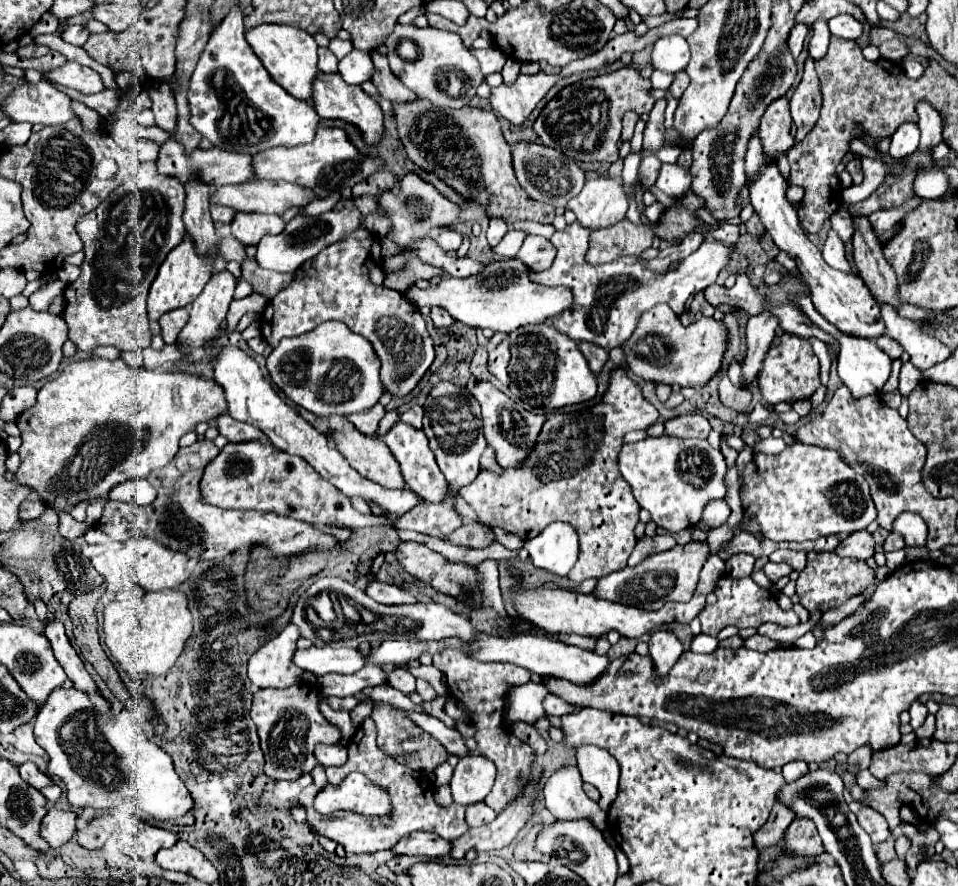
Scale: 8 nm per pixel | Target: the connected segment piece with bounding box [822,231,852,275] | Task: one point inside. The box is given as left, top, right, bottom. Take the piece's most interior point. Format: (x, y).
(833, 252)

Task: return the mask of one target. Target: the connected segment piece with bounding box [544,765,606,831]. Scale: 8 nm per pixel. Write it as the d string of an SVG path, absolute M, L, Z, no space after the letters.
M576 765L560 767L550 775L544 785L544 801L546 809L556 819L588 817L598 829L606 829L606 813L598 809L598 803L584 793L582 777Z

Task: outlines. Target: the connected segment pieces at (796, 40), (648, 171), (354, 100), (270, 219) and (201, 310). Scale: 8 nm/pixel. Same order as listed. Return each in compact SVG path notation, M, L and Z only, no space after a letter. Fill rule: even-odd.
M796 25L796 27L792 27L792 31L790 31L790 35L788 35L788 47L790 47L790 53L792 53L794 59L796 59L796 57L800 55L800 51L802 51L802 43L804 43L806 33L808 33L808 27L806 27L806 25Z
M646 153L646 157L644 157L642 163L640 163L640 173L642 173L642 177L644 177L644 187L652 187L652 185L654 185L656 177L658 177L660 165L662 165L662 163L660 163L654 155L648 155L648 153Z
M320 71L316 75L316 83L312 85L312 103L316 107L316 113L322 119L342 119L348 123L354 123L362 133L368 143L374 143L380 139L382 129L384 129L384 113L380 105L362 91L360 85L348 85L342 81L340 73L324 73Z
M236 213L232 223L232 235L242 245L258 245L264 235L278 235L284 229L284 221L278 215L260 213Z
M218 271L208 279L204 291L196 297L190 311L190 319L178 335L178 341L188 347L186 361L196 361L190 355L190 351L194 347L200 347L206 339L218 335L220 323L226 317L234 289L236 289L236 277L230 271Z

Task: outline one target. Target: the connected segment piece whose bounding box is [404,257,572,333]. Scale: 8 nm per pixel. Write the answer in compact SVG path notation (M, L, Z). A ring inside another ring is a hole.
M516 257L500 259L484 265L484 271L480 275L470 275L470 279L450 277L426 291L412 287L404 295L418 307L440 305L464 325L510 333L530 323L550 323L550 319L560 315L560 311L572 307L572 291L568 291L568 287L548 287L532 283L532 279L528 279L528 271L530 269L524 267L524 263L520 263L520 259Z

